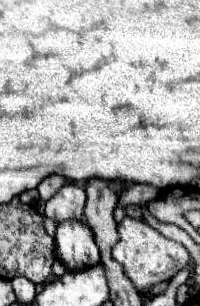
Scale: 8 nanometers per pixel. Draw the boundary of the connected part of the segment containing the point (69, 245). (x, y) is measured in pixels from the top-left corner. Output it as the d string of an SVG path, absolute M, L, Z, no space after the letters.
M59 223L55 235L55 255L67 271L83 271L99 265L99 247L91 229L83 223Z

